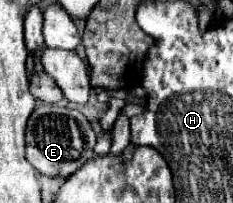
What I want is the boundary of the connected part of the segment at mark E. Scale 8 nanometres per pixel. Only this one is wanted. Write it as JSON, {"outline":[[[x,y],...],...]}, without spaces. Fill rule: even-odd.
{"outline":[[[38,104],[32,112],[26,128],[26,158],[28,162],[48,178],[68,178],[88,160],[94,158],[96,134],[88,118],[62,104]]]}

